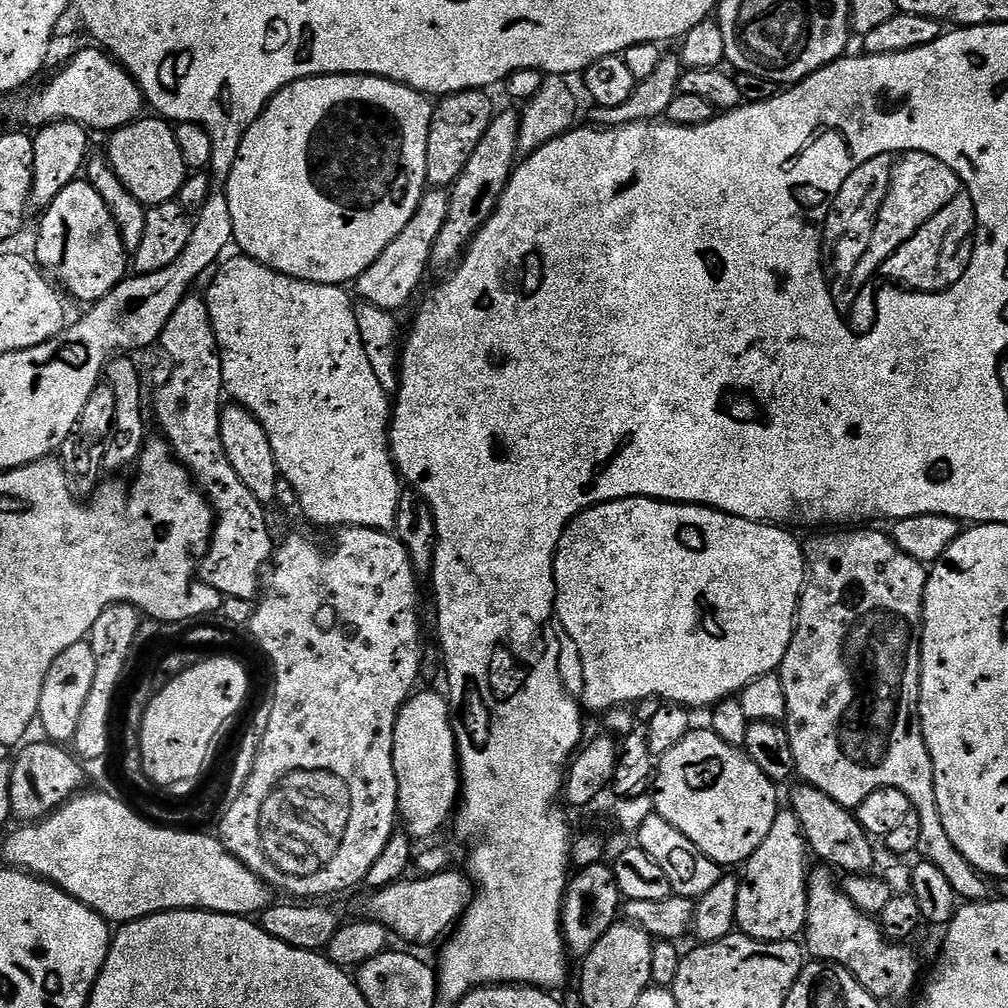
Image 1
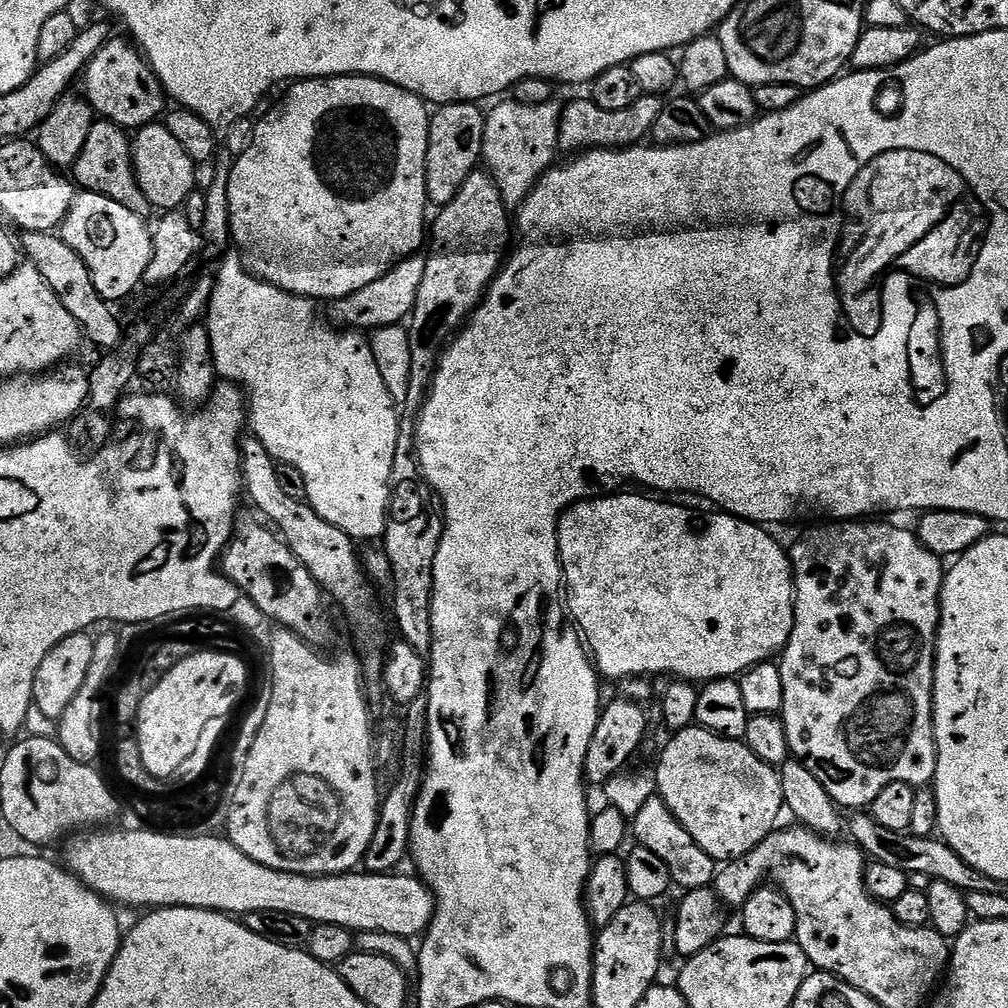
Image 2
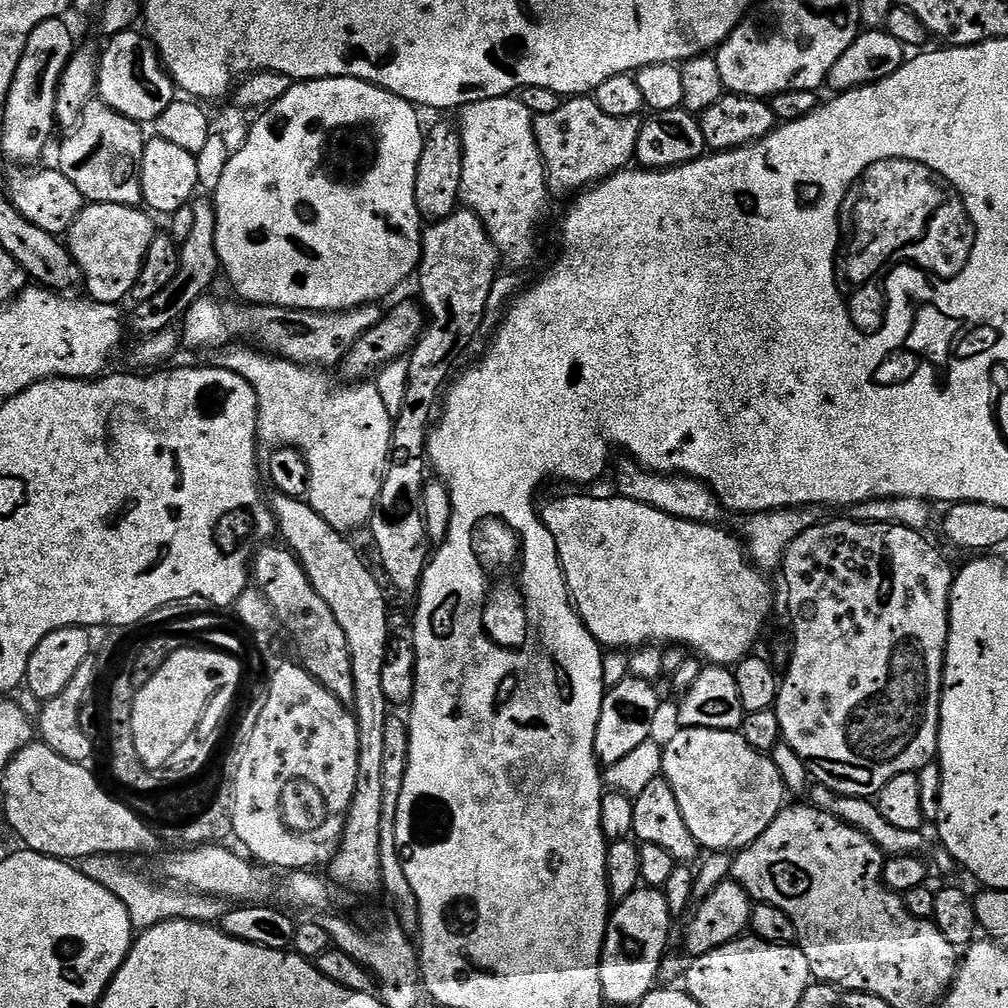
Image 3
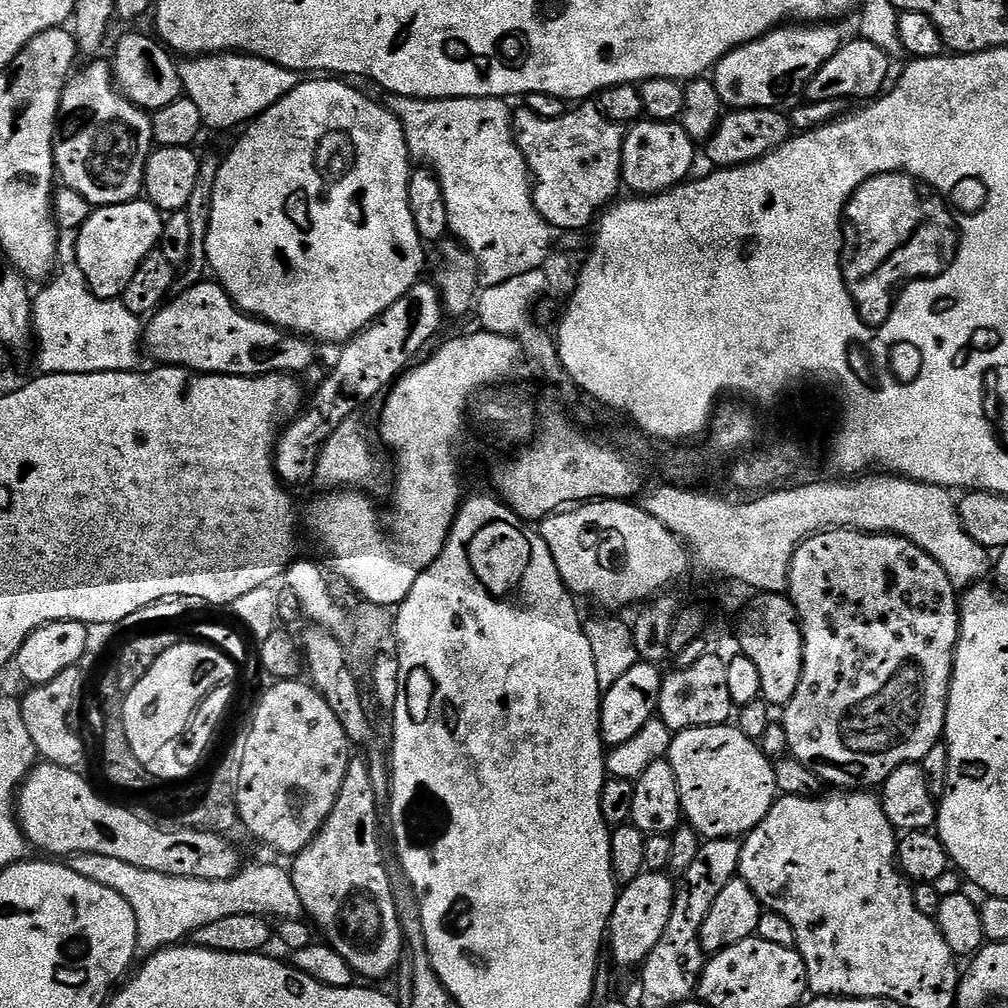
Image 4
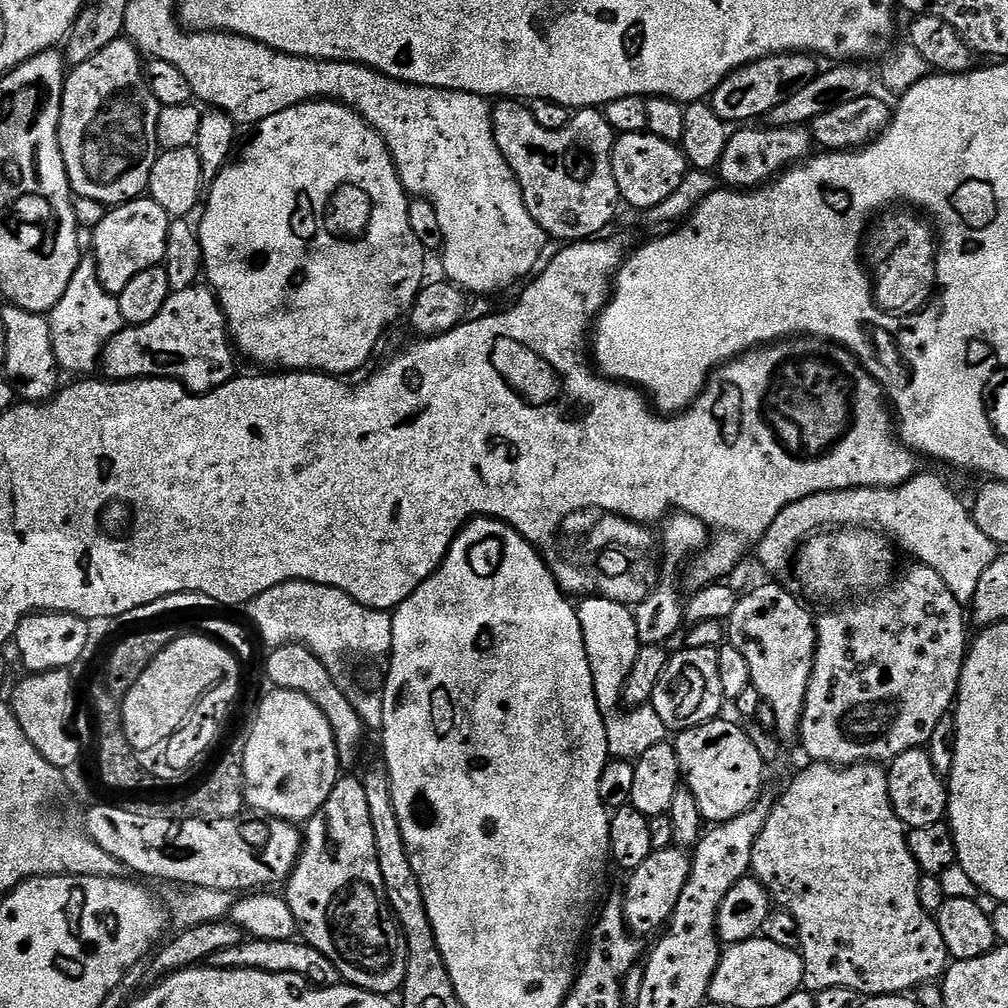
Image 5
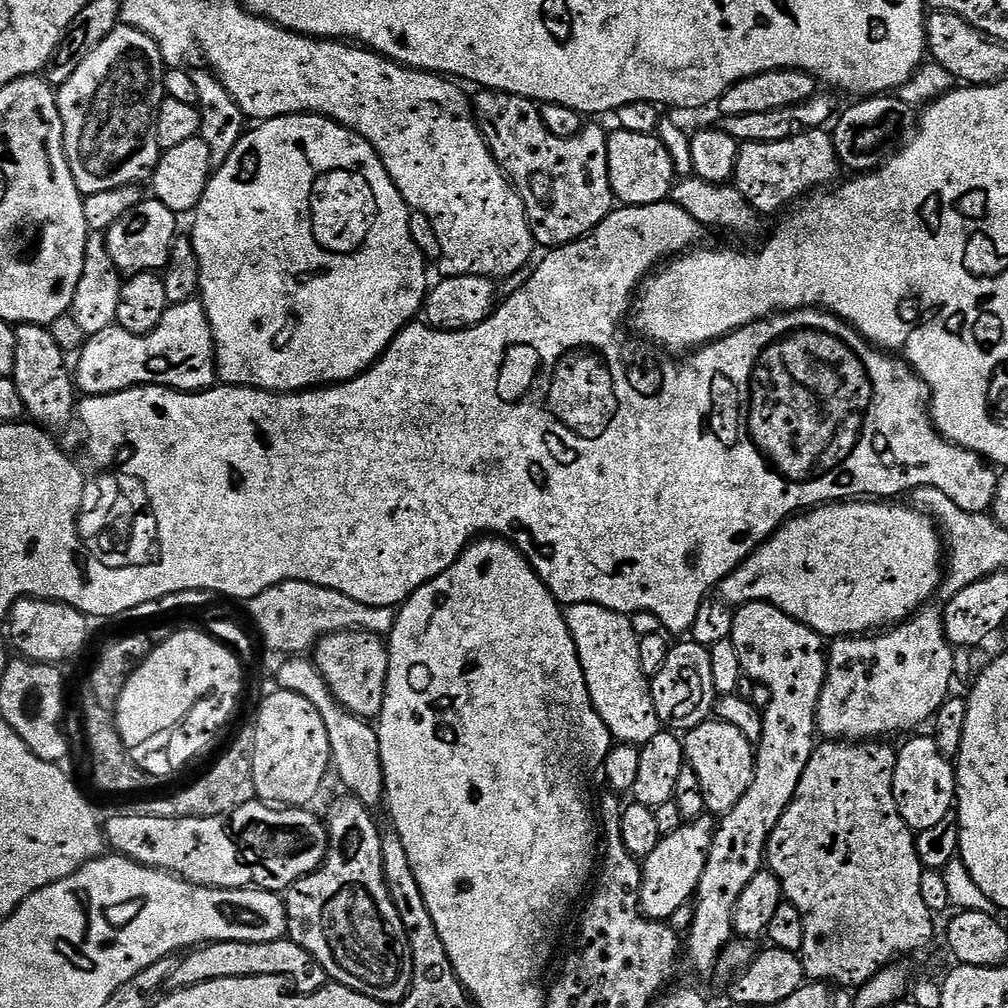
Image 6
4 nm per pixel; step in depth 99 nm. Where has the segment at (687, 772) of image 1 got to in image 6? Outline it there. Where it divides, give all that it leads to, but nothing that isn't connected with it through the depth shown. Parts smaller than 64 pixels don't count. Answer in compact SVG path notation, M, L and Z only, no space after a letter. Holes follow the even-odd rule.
M709 718L696 728L691 728L683 737L684 758L690 772L700 783L704 804L709 813L723 814L732 812L734 806L750 790L756 769L754 744L741 730L724 720ZM717 812L717 813L716 813Z

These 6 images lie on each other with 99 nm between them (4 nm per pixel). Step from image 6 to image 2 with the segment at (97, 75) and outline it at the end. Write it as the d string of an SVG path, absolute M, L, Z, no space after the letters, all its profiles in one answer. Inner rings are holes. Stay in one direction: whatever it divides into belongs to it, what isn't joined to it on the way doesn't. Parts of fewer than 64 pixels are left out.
M100 118L95 121L86 138L86 146L82 146L82 154L78 154L74 165L74 180L83 191L97 192L114 202L118 202L127 212L141 218L147 217L150 205L146 194L136 185L136 171L132 169L132 146L130 136L123 128L111 124L109 120Z

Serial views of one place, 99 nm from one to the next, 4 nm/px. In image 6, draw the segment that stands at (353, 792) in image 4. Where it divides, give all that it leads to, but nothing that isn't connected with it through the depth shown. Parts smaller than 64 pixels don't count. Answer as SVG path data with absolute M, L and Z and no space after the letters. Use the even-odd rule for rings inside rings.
M345 795L345 800L340 800L332 808L332 813L326 816L328 830L328 859L316 872L304 876L298 883L293 884L286 892L286 907L288 910L288 936L298 946L302 946L318 961L328 972L335 983L346 986L358 994L366 994L366 998L374 998L386 1006L399 1005L405 998L412 985L412 955L406 938L406 930L402 926L402 918L398 918L398 910L388 893L384 881L384 855L382 854L382 832L376 829L376 816L368 810L367 806L355 796Z

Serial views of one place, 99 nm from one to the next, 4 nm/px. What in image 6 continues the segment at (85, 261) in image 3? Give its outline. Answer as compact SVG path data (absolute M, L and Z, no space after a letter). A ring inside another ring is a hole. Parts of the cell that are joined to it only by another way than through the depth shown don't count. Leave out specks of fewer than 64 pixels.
M144 198L130 214L118 218L107 232L108 250L114 266L121 274L155 272L168 267L172 256L172 243L178 238L176 232L177 213L172 212L161 200Z

